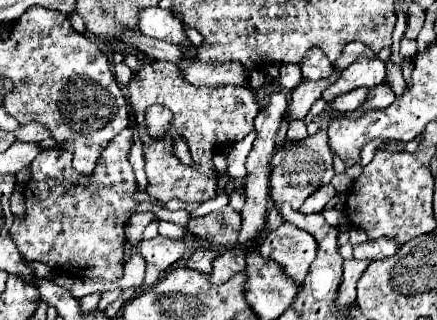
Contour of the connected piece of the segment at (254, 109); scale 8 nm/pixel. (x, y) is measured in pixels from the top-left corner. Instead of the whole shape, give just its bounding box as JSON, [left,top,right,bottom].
[129,61,261,203]

